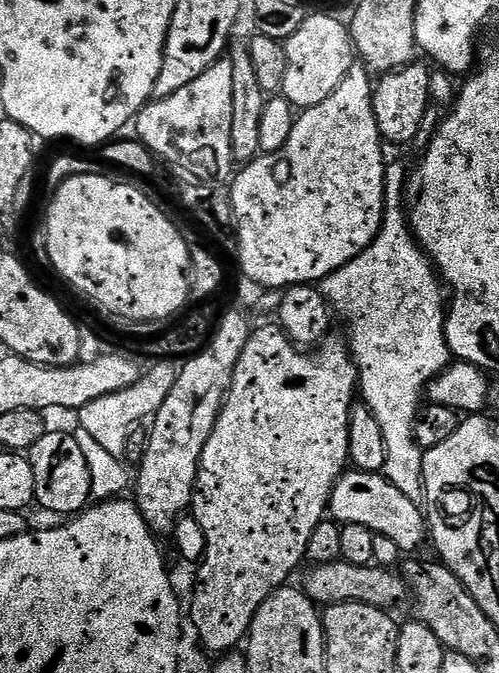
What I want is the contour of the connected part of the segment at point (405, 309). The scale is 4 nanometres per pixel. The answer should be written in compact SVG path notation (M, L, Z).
M396 160L385 167L384 173L384 221L378 238L374 238L372 245L358 254L358 258L319 281L318 287L339 315L341 312L348 316L348 324L352 327L350 351L356 367L360 369L358 392L362 403L372 411L374 418L378 418L378 426L382 426L382 438L386 438L386 466L382 475L394 486L398 486L406 498L420 502L425 499L422 474L425 449L420 448L414 438L414 426L416 416L425 403L428 384L450 364L448 339L444 329L446 292L437 269L412 235L406 211L406 181L410 168Z

